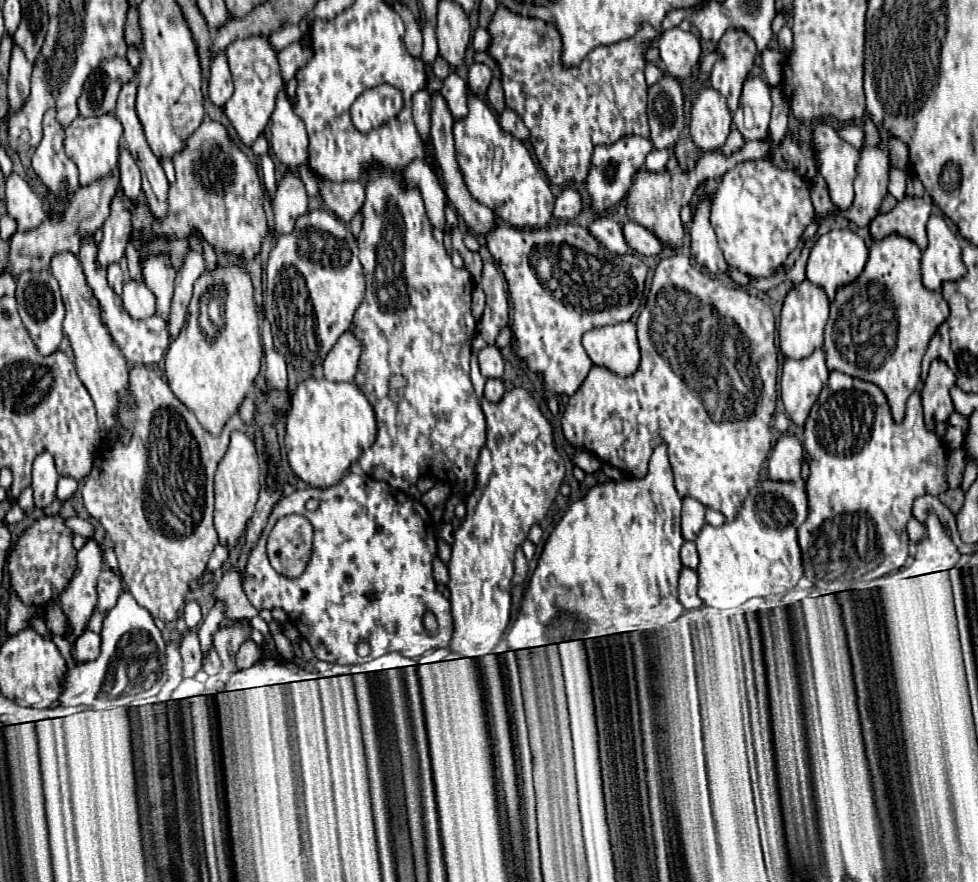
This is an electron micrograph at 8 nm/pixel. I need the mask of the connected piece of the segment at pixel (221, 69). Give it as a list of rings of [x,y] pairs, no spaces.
[[[219,53],[211,63],[209,99],[213,101],[215,107],[223,107],[231,95],[233,95],[233,83],[231,83],[231,73],[227,65],[227,55]]]

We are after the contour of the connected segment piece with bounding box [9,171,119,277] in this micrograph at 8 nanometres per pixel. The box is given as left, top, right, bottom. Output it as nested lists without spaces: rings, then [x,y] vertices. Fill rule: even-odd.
[[[111,173],[87,187],[79,187],[75,191],[75,197],[69,201],[69,205],[65,207],[63,215],[59,217],[51,217],[45,219],[39,227],[31,229],[31,231],[23,231],[23,233],[15,233],[11,237],[11,249],[9,249],[9,269],[11,275],[21,275],[23,271],[43,271],[49,269],[51,259],[61,253],[61,251],[71,251],[71,253],[79,253],[79,247],[83,243],[83,239],[91,233],[95,233],[107,219],[109,205],[115,197],[119,189],[119,173]]]

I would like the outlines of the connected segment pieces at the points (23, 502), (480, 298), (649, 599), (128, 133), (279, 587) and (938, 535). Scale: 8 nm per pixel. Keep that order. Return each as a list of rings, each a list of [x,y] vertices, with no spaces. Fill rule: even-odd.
[[[25,487],[23,489],[23,493],[17,497],[17,503],[23,507],[23,511],[27,511],[27,513],[31,513],[33,511],[33,489],[31,487]]]
[[[476,284],[472,295],[472,314],[476,321],[482,317],[485,308],[486,296],[484,291]]]
[[[659,443],[651,455],[645,477],[599,483],[561,517],[531,575],[517,621],[507,633],[509,649],[517,651],[571,639],[585,641],[615,633],[655,631],[669,625],[685,611],[677,599],[677,581],[683,569],[679,549],[683,541],[681,497],[675,489],[673,471],[667,459],[667,443]]]
[[[127,83],[123,85],[123,91],[119,93],[119,99],[117,99],[117,109],[115,109],[115,117],[121,121],[123,125],[123,137],[125,137],[125,143],[133,155],[133,159],[137,161],[139,169],[141,169],[141,177],[143,177],[143,193],[145,193],[145,199],[151,207],[151,213],[155,215],[157,221],[165,219],[167,217],[167,193],[169,193],[169,183],[165,179],[165,173],[163,173],[163,167],[159,163],[159,159],[153,155],[153,151],[149,149],[147,141],[145,141],[145,135],[143,135],[143,127],[139,123],[139,117],[135,113],[135,93],[137,93],[137,83]]]
[[[349,473],[343,477],[341,483],[329,489],[309,487],[305,491],[295,491],[293,495],[283,497],[275,505],[275,511],[271,513],[269,523],[265,525],[263,535],[257,541],[257,547],[251,553],[249,563],[245,567],[243,589],[247,591],[247,597],[251,599],[251,603],[259,609],[273,609],[273,607],[285,609],[285,613],[289,615],[289,621],[297,627],[301,637],[307,639],[315,657],[321,661],[355,665],[355,663],[365,663],[393,651],[401,653],[403,657],[415,659],[429,649],[447,647],[453,637],[451,605],[437,591],[437,585],[431,573],[431,561],[435,553],[437,553],[437,535],[433,529],[433,521],[429,511],[419,501],[415,501],[403,491],[395,491],[393,487],[387,487],[387,483],[379,483],[367,475]],[[309,499],[319,499],[317,511],[309,511],[305,507]],[[289,513],[305,515],[315,527],[313,555],[305,573],[299,579],[287,579],[283,575],[277,575],[265,551],[269,531],[273,529],[277,519]],[[425,611],[431,611],[439,621],[439,633],[435,637],[431,637],[423,627]],[[361,641],[365,641],[371,647],[371,653],[367,657],[357,655],[357,645]]]
[[[929,511],[929,517],[925,521],[925,537],[917,543],[917,555],[909,567],[903,569],[905,577],[913,575],[925,575],[933,571],[947,571],[957,565],[959,551],[951,537],[947,535],[943,523],[935,515],[935,511]]]

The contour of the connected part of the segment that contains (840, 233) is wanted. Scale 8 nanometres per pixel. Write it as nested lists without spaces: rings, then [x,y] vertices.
[[[833,229],[815,241],[809,261],[807,261],[807,279],[811,283],[823,287],[827,291],[829,299],[833,299],[837,287],[843,283],[851,283],[851,279],[855,279],[855,275],[859,275],[859,271],[863,271],[865,263],[867,263],[865,241],[851,229]]]

